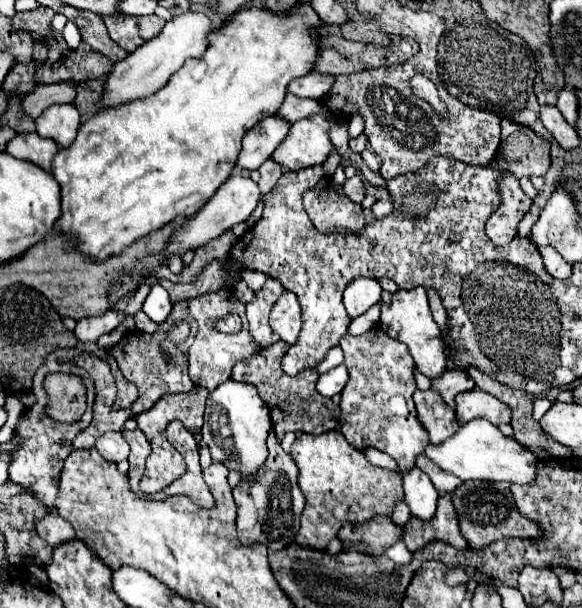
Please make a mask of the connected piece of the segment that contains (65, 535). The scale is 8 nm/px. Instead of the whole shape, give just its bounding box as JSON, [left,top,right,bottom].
[36,511,76,549]

